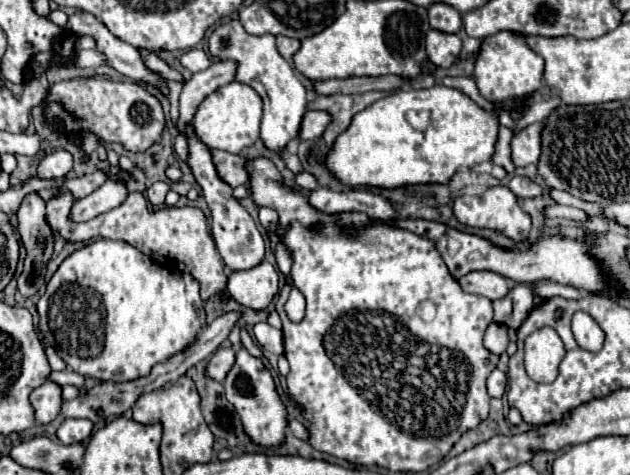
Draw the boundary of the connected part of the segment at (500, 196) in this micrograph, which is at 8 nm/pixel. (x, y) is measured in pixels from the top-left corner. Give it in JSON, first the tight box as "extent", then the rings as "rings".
{"extent":[453,186,531,244],"rings":[[[495,186],[487,188],[483,194],[477,196],[459,196],[453,200],[453,214],[463,226],[471,228],[489,228],[505,234],[517,244],[527,242],[527,236],[531,232],[531,216],[519,206],[517,196],[507,186]]]}

